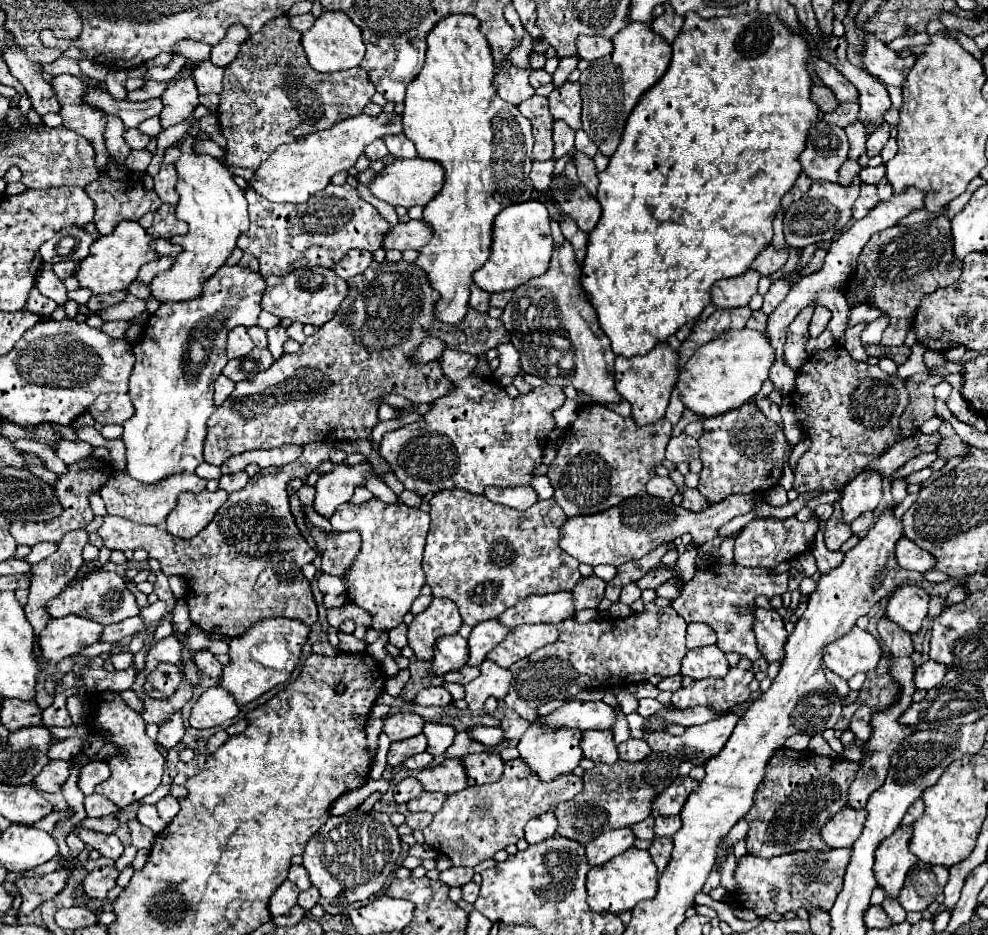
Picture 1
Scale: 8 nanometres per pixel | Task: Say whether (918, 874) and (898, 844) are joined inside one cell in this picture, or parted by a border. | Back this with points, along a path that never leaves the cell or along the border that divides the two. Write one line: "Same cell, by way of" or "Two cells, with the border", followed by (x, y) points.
Two cells, with the border (898, 900), (909, 869), (918, 860)

